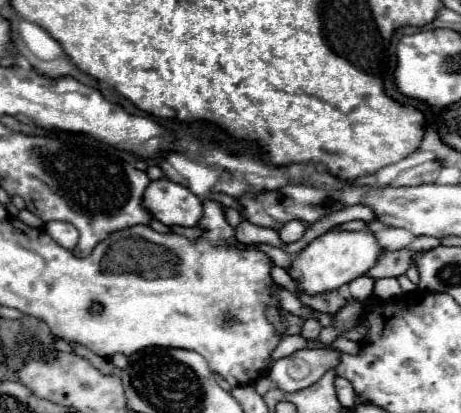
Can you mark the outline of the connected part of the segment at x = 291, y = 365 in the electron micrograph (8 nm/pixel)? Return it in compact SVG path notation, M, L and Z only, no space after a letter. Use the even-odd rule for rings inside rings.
M304 348L288 358L276 360L266 374L278 390L298 392L302 388L312 386L322 378L326 370L334 368L338 364L338 354L340 352L332 348Z

